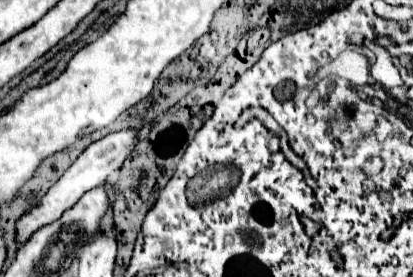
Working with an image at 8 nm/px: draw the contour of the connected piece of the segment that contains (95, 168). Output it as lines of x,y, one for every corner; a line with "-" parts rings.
128,129
128,131
120,131
120,133
110,133
108,137
92,143
92,145
70,165
70,169
46,191
46,195
40,199
40,203
36,203
36,205
30,209
30,213
26,213
26,215
16,223
16,243
18,243
18,245
28,243
30,237
34,235
34,231
38,231
38,229
44,227
44,225
50,225
50,223
58,221
58,217
62,217
62,213
64,213
66,209
74,207
74,205
78,203
78,199
80,199
86,191
102,185
108,177
112,177
112,175
122,167
124,159
130,155
130,151
134,149
134,145
140,141
140,135
142,135
142,133

